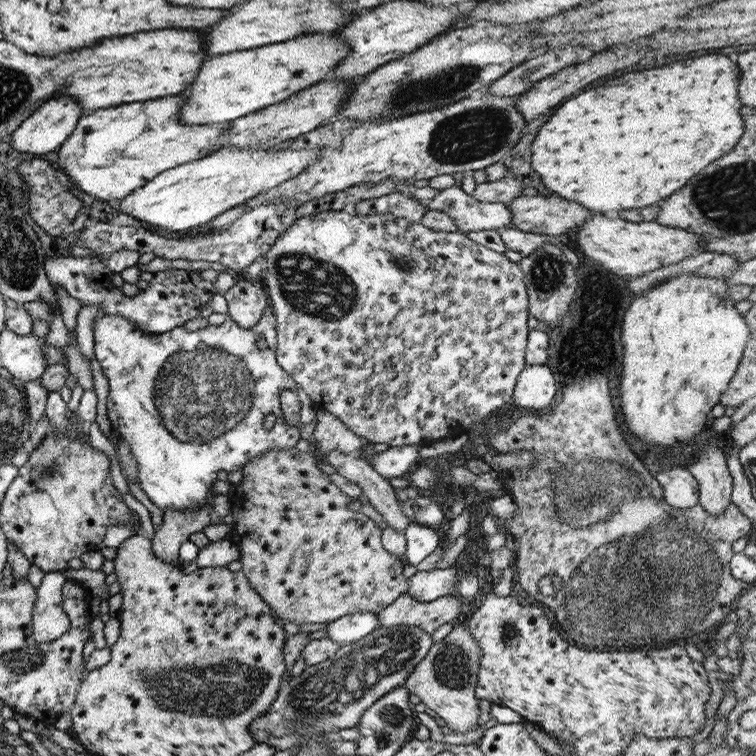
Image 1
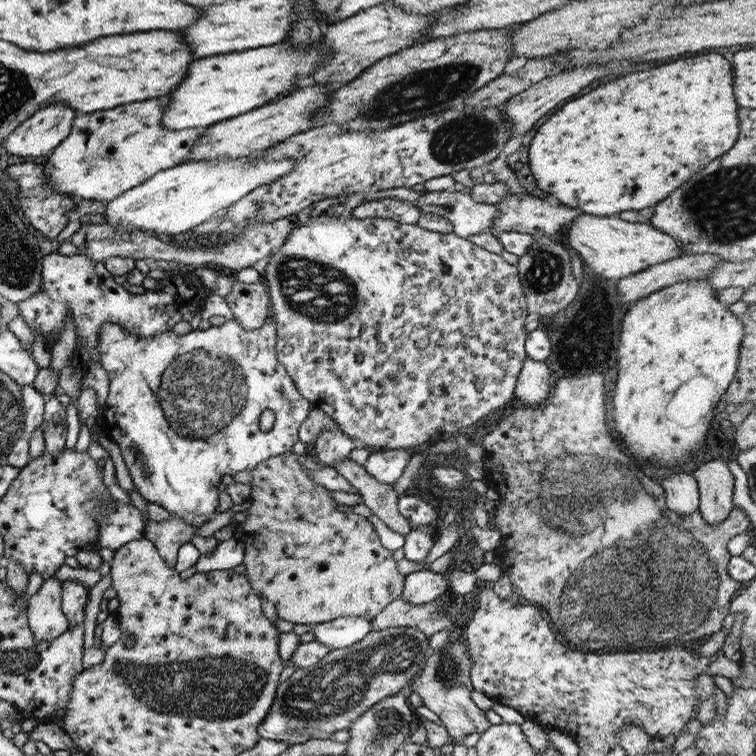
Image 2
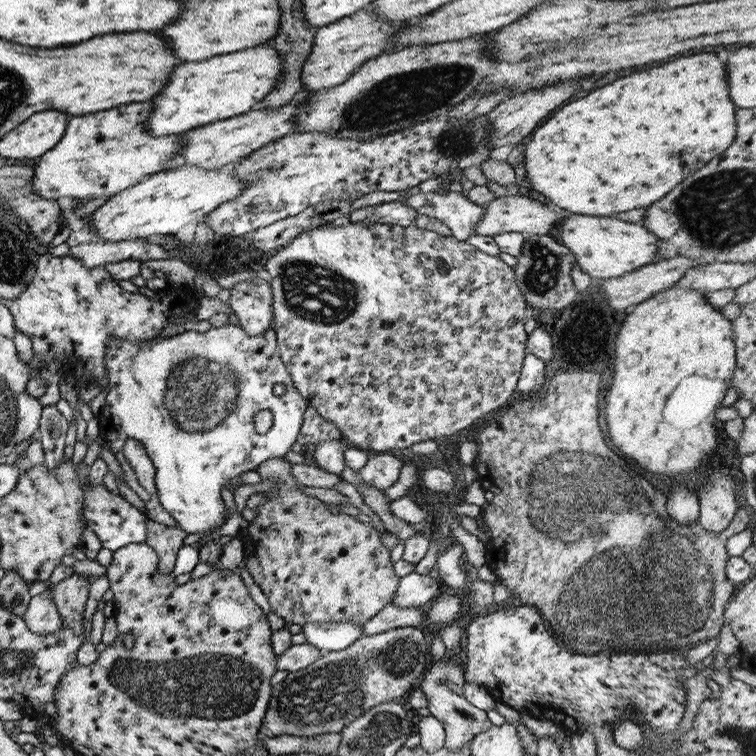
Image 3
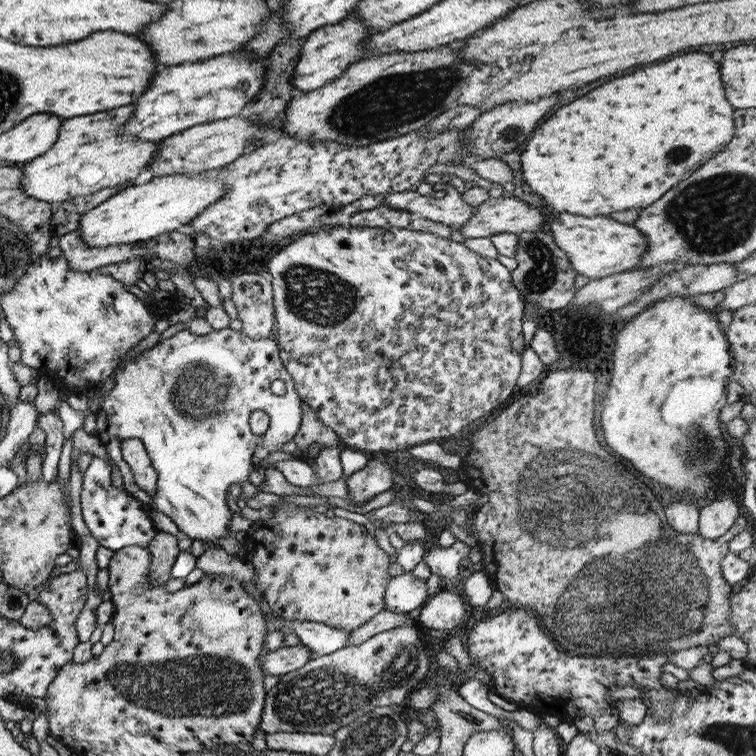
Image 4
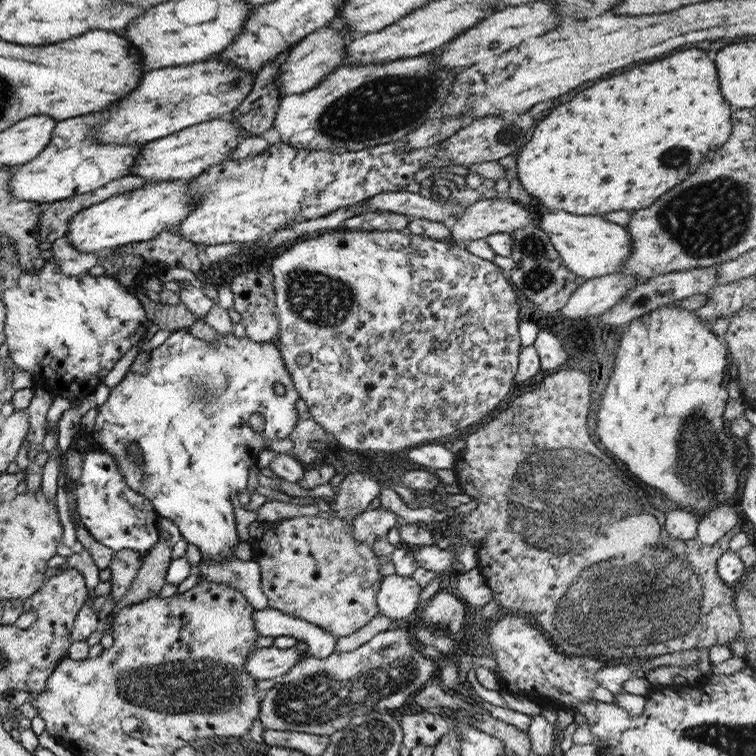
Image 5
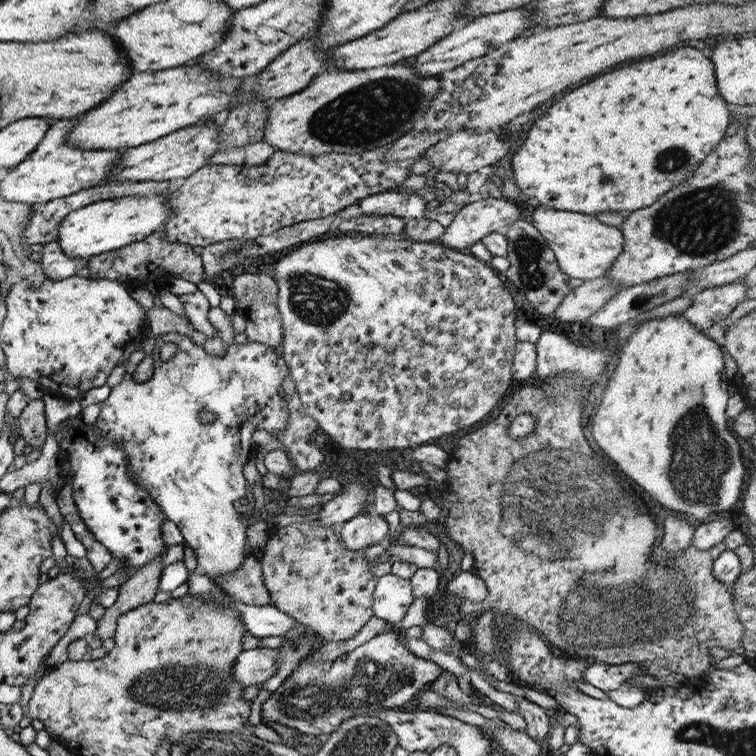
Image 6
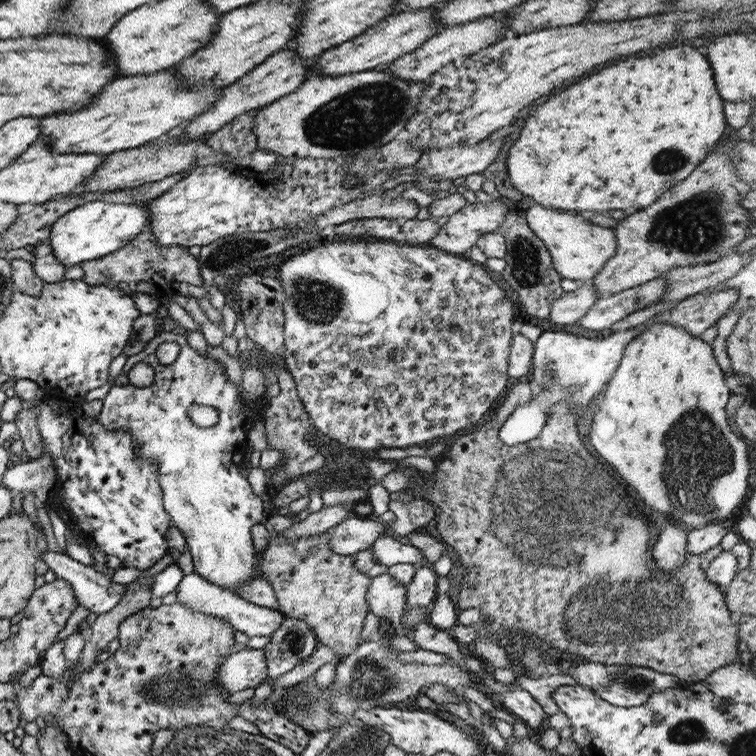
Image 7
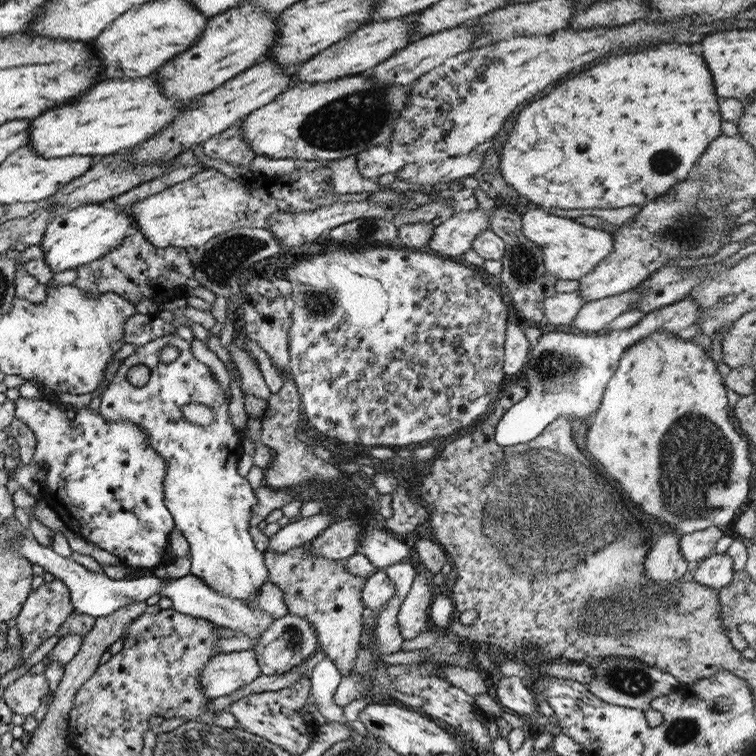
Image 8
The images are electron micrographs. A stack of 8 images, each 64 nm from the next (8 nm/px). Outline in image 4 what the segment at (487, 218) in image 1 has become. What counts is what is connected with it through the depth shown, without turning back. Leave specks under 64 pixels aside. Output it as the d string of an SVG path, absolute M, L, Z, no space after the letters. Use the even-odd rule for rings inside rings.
M415 190L401 192L388 192L380 206L389 206L395 210L405 210L413 217L421 217L433 222L447 225L452 233L449 238L455 242L462 243L464 236L458 229L465 224L473 215L475 207L465 205L460 194L456 190L434 196L421 195Z

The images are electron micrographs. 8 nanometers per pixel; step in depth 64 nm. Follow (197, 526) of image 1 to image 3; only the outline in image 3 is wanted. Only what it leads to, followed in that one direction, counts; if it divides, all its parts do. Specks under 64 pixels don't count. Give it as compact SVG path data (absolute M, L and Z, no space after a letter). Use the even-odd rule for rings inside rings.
M99 447L98 458L105 462L106 468L113 474L119 495L143 513L143 517L145 517L146 539L144 542L147 543L147 546L151 546L155 554L157 554L157 572L159 574L171 574L177 558L177 551L182 546L186 532L177 524L167 526L149 520L145 514L143 500L126 486L125 482L119 481L120 464L117 462L117 459L107 448Z

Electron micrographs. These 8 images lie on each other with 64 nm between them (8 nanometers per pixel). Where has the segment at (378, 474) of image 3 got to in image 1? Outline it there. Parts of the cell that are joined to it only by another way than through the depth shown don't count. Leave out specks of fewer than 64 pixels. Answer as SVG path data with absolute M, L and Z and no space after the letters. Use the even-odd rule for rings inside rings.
M410 444L389 447L386 451L374 454L369 464L385 480L401 477L416 465L417 452L421 446Z

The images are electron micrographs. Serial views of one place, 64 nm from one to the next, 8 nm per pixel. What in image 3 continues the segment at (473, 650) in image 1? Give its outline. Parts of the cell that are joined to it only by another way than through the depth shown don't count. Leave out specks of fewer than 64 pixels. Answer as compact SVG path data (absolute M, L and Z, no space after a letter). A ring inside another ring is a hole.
M446 650L441 658L433 660L427 670L423 671L416 686L427 699L427 710L429 710L431 716L441 723L445 735L443 747L450 751L469 744L473 736L487 730L492 725L485 716L484 710L471 706L463 698L463 685L466 683L464 679L464 663L461 651L458 654L449 654Z

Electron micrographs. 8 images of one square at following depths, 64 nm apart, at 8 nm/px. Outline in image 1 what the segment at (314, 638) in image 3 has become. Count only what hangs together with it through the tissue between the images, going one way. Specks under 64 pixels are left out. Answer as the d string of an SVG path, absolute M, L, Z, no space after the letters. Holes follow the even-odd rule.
M355 612L325 624L325 637L345 646L367 636L377 629L377 615L371 612Z

